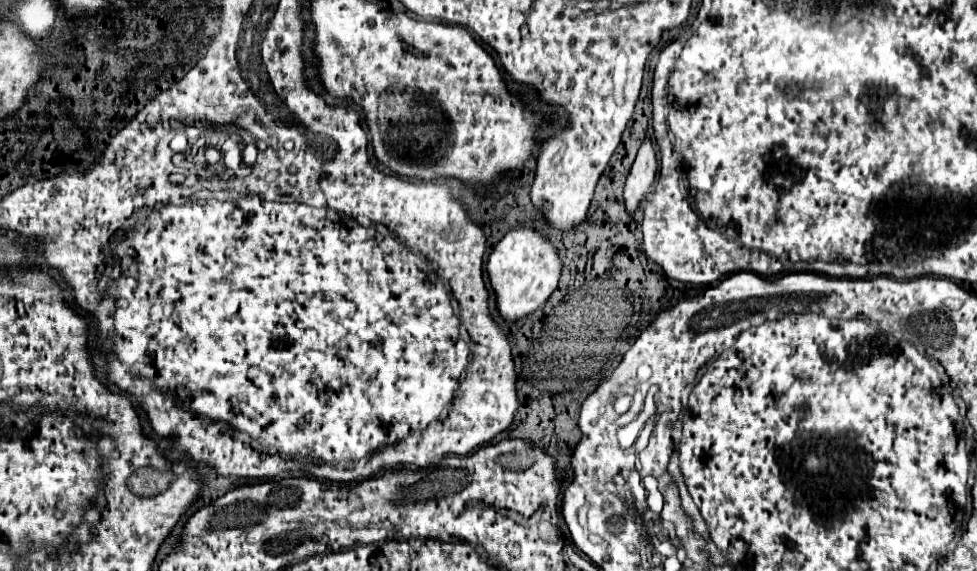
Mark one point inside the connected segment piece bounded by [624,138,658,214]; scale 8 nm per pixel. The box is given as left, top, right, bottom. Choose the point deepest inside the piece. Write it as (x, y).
(642, 173)

